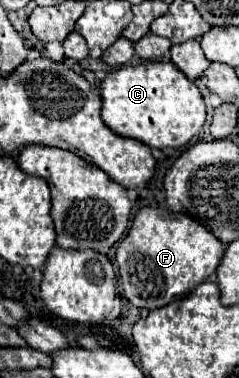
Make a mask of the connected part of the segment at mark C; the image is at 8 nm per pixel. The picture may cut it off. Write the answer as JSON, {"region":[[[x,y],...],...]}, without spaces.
{"region":[[[144,61],[140,65],[126,65],[110,71],[100,83],[102,95],[102,119],[118,135],[138,139],[148,147],[182,147],[194,135],[200,133],[206,121],[206,107],[198,87],[170,61]]]}

